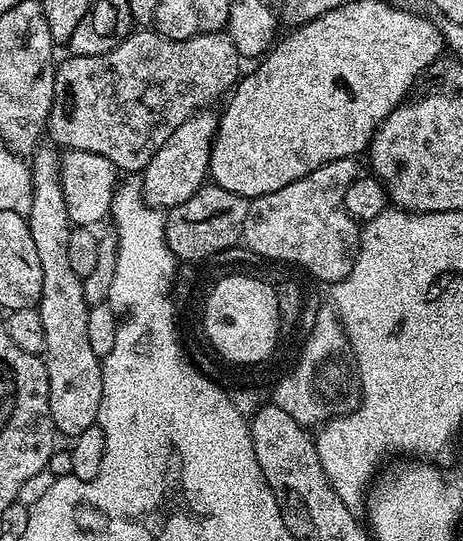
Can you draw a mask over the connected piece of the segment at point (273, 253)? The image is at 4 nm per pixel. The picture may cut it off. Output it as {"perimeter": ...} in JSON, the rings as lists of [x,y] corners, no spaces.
{"perimeter":[[[354,157],[333,159],[333,163],[317,167],[309,175],[289,183],[289,187],[281,187],[281,191],[273,191],[269,195],[254,198],[246,206],[243,215],[242,244],[248,245],[259,257],[268,257],[271,261],[288,261],[291,265],[300,265],[307,273],[312,273],[319,281],[344,281],[359,254],[361,229],[356,218],[347,213],[345,207],[345,191],[360,176],[360,162]]]}

